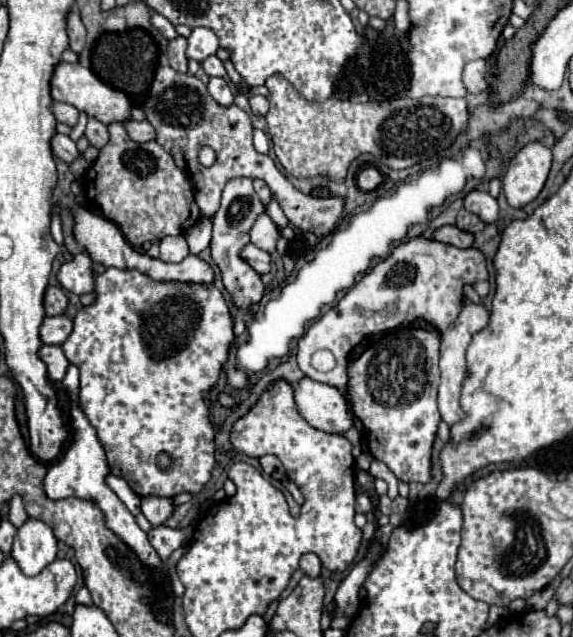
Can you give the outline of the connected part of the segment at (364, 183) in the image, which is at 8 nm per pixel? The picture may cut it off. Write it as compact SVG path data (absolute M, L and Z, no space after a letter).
M364 168L360 174L358 174L358 188L360 190L374 190L380 182L384 180L384 176L380 174L380 170L376 168Z

